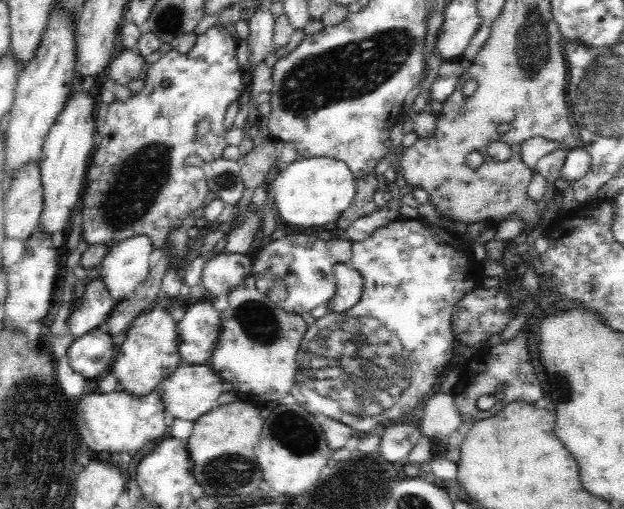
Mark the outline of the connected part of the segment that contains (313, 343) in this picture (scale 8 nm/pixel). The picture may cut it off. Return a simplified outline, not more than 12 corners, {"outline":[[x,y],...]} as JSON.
{"outline":[[398,218],[352,243],[364,280],[308,326],[307,412],[359,432],[415,415],[481,285],[461,234]]}

